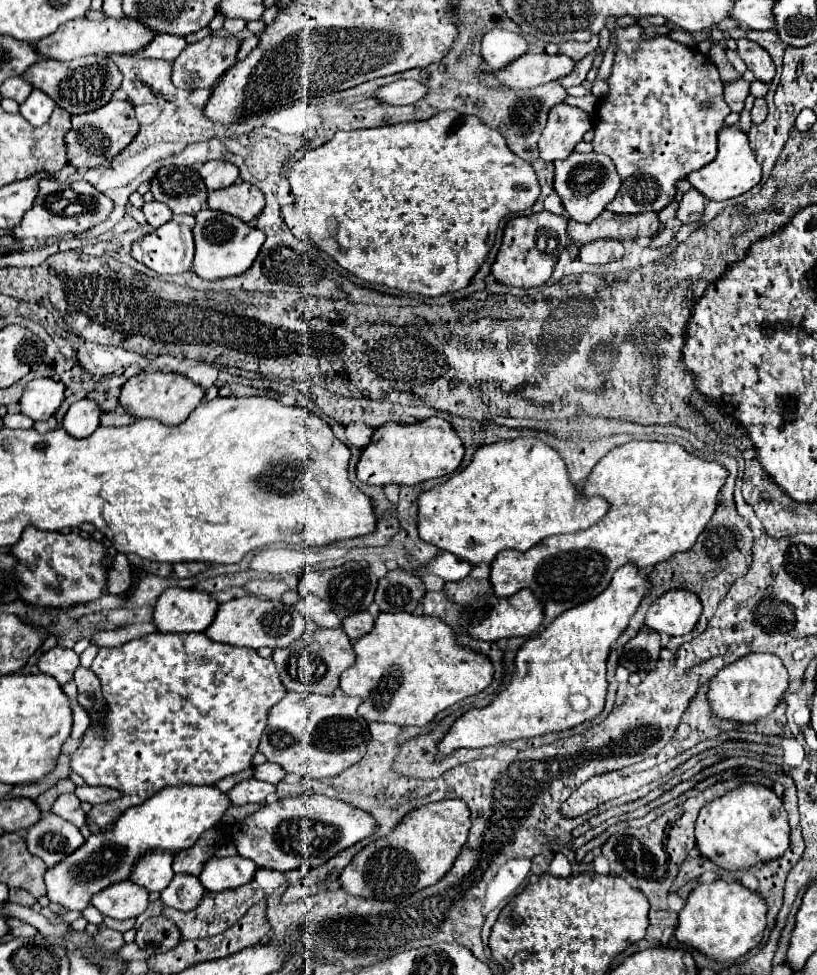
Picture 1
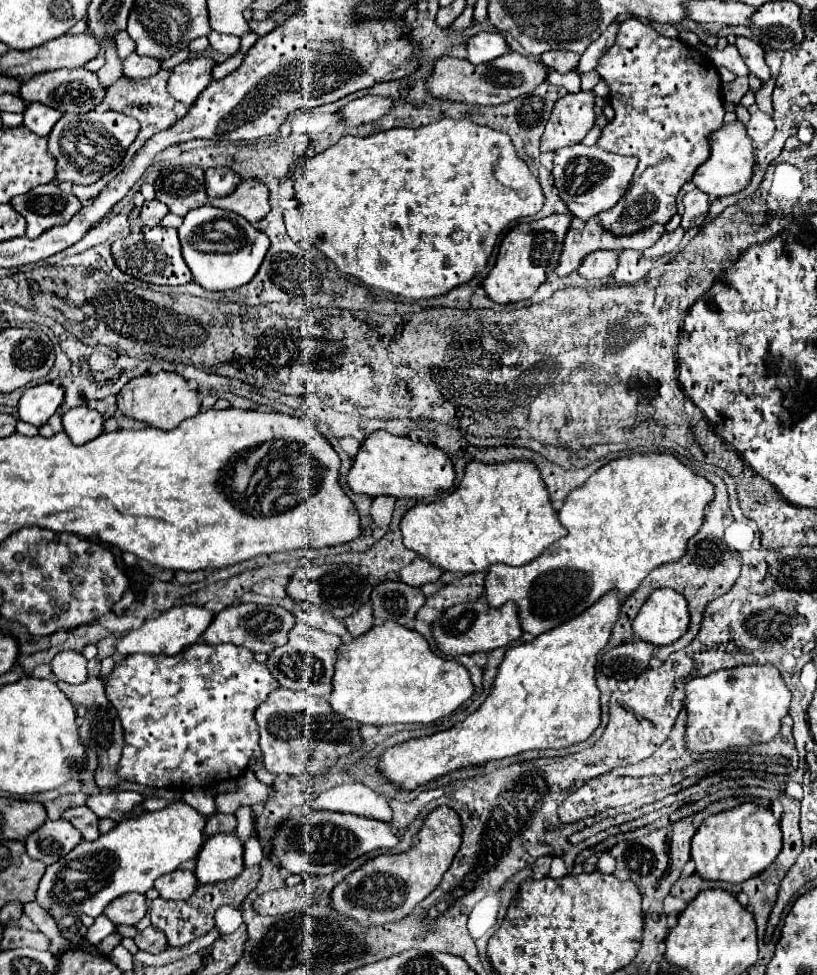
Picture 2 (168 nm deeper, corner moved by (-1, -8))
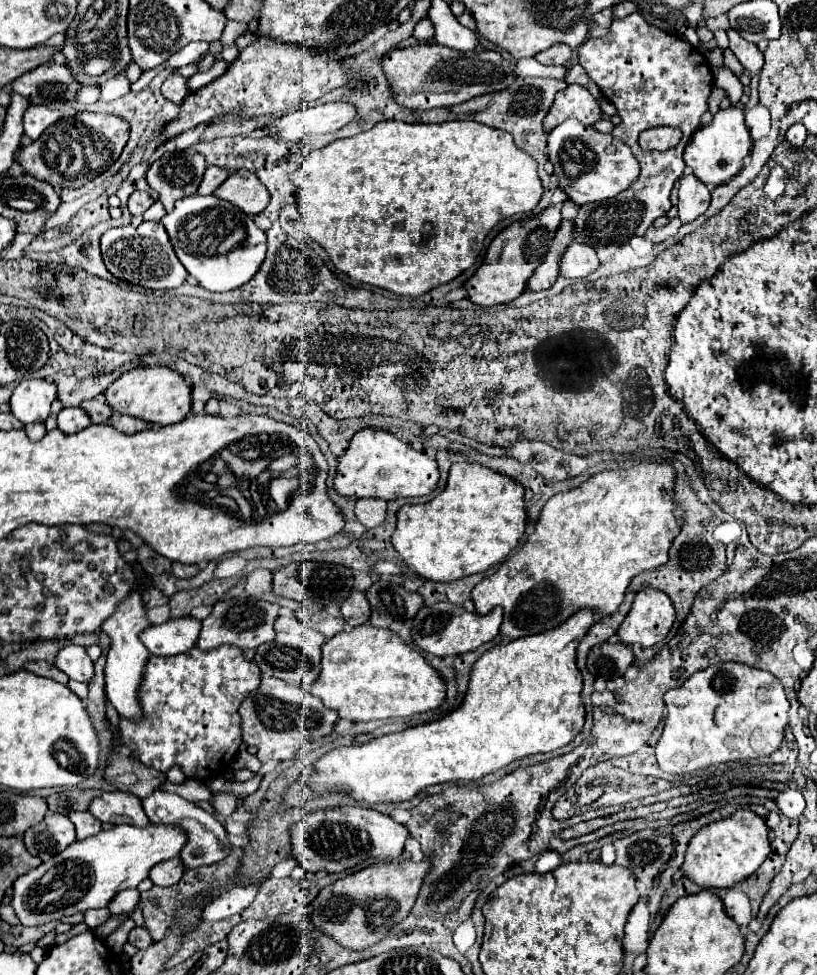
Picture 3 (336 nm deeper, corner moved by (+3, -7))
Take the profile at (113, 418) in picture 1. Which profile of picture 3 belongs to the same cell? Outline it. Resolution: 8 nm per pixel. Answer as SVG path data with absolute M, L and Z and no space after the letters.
M112 413L112 417L108 419L108 425L126 435L138 433L138 431L144 431L150 427L150 423L146 423L146 421L140 421L136 417L128 417L128 415L120 415L120 413Z

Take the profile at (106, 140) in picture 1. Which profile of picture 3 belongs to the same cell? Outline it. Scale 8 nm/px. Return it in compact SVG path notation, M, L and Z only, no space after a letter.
M76 113L68 119L60 119L52 127L48 127L40 139L30 145L18 149L16 163L22 173L34 175L50 185L60 187L82 187L88 181L96 179L104 173L122 153L128 143L130 125L124 119L114 115L98 115L98 113Z

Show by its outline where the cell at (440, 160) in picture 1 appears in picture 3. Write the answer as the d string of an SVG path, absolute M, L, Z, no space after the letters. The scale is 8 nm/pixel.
M380 121L370 131L364 131L350 139L336 139L330 145L312 151L300 165L300 169L292 175L292 181L296 185L298 207L304 219L306 233L330 255L334 267L360 283L368 283L402 297L420 297L430 289L458 277L464 269L474 265L486 235L500 219L506 219L516 213L530 213L542 197L542 183L538 177L536 161L514 145L510 133L476 121L446 121L442 125L424 125L424 123L408 125L404 121Z

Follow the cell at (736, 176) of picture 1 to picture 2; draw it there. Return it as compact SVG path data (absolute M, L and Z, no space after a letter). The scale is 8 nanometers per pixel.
M740 120L724 124L710 136L710 150L710 158L696 170L692 178L694 186L712 198L724 198L742 192L750 184L754 174L754 148L750 138L746 136L746 126Z

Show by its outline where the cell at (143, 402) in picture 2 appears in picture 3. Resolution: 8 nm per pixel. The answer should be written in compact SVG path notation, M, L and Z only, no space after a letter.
M136 367L126 373L122 373L106 391L106 403L112 407L112 411L122 415L138 417L146 423L156 425L174 425L190 413L192 397L190 387L184 383L182 375L170 367Z

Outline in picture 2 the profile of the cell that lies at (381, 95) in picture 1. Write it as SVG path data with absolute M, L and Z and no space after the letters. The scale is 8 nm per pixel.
M364 96L344 106L340 114L344 116L342 122L346 126L360 126L380 120L386 112L390 112L390 108L394 108L394 102L388 96Z

